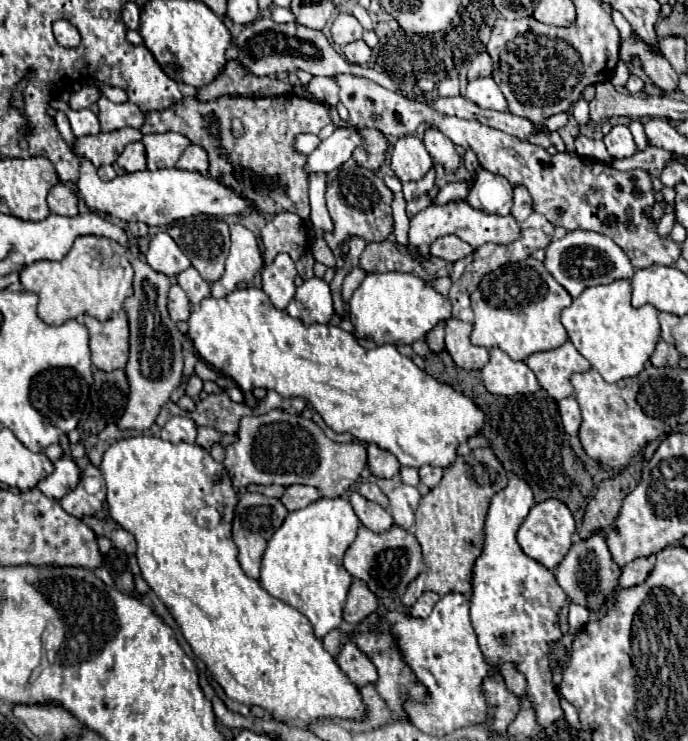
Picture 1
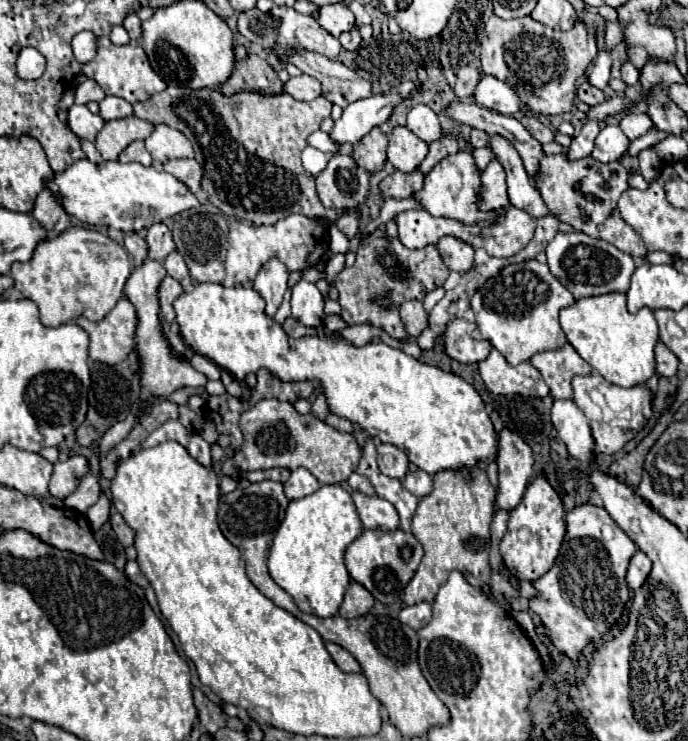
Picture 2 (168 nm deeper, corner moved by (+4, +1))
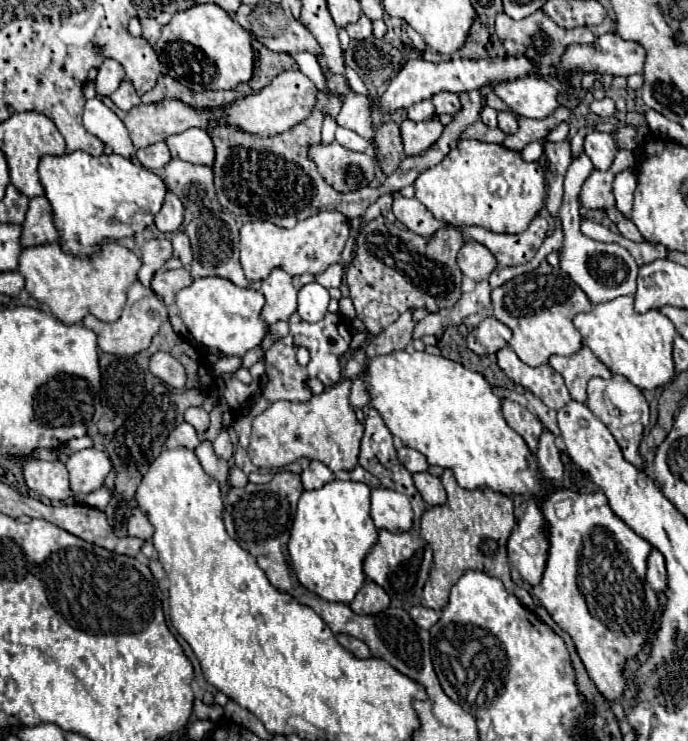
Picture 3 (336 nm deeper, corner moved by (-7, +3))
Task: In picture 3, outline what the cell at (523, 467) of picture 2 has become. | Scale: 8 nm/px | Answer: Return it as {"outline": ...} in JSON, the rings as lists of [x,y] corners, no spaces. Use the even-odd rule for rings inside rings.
{"outline":[[[503,400],[503,414],[505,414],[507,424],[517,434],[523,436],[529,450],[535,454],[539,436],[543,434],[543,426],[539,424],[539,420],[527,408],[523,408],[523,406],[519,406],[517,402],[511,402],[511,400]]]}

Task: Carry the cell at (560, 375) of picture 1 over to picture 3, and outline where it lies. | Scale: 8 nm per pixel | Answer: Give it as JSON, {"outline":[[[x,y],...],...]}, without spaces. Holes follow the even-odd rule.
{"outline":[[[583,346],[579,352],[575,352],[571,356],[551,356],[549,366],[555,368],[563,376],[571,398],[577,402],[587,400],[585,390],[587,390],[587,382],[591,378],[595,378],[595,376],[609,378],[611,376],[609,368],[587,346]]]}

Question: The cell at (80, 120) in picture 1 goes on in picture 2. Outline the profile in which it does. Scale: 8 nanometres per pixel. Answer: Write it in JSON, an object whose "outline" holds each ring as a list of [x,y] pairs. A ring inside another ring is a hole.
{"outline":[[[74,104],[68,110],[68,126],[84,140],[94,142],[104,124],[104,118],[100,114],[92,114],[84,104]]]}

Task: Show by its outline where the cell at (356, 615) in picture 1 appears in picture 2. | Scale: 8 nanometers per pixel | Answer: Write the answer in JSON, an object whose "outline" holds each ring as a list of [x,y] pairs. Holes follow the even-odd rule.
{"outline":[[[352,582],[346,596],[344,596],[344,602],[340,606],[340,616],[342,618],[360,618],[364,616],[370,608],[374,606],[374,596],[358,582]]]}

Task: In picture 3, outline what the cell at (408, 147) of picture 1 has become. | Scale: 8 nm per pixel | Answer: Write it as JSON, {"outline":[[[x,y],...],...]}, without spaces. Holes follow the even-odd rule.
{"outline":[[[433,118],[431,122],[413,122],[413,120],[401,122],[401,138],[407,156],[423,154],[441,138],[441,134],[443,124],[437,118]]]}

